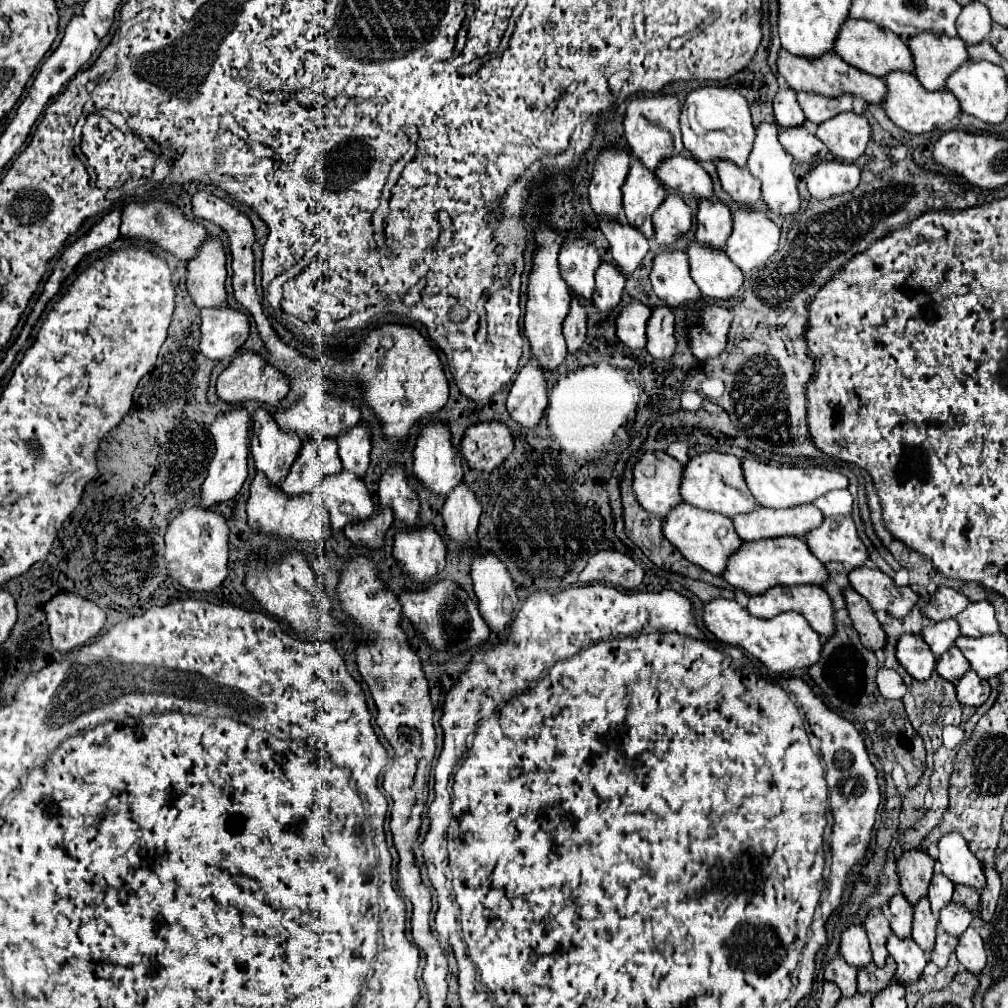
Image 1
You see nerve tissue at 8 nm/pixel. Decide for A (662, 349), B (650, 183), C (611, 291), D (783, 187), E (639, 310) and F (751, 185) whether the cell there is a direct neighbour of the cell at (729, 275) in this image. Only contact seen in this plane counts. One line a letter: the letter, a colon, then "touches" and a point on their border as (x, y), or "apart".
A: apart
B: apart
C: apart
D: apart
E: apart
F: apart

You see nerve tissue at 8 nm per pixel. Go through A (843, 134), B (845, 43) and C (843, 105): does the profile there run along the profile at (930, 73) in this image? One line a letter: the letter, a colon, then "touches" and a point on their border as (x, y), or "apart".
A: apart
B: touches (911, 55)
C: apart

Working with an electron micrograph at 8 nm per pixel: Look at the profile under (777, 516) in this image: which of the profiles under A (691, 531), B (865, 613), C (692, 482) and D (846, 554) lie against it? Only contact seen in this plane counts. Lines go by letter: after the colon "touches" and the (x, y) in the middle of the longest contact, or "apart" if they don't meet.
A: touches (736, 531)
B: apart
C: touches (745, 512)
D: touches (814, 528)

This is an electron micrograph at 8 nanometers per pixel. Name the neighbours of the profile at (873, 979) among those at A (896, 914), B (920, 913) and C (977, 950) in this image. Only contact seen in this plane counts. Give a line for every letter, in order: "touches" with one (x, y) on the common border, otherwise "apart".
A: apart
B: apart
C: apart

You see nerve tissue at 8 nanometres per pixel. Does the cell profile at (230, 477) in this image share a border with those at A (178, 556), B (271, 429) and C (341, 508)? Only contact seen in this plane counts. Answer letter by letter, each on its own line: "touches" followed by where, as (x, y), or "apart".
A: touches (204, 507)
B: touches (249, 440)
C: apart

